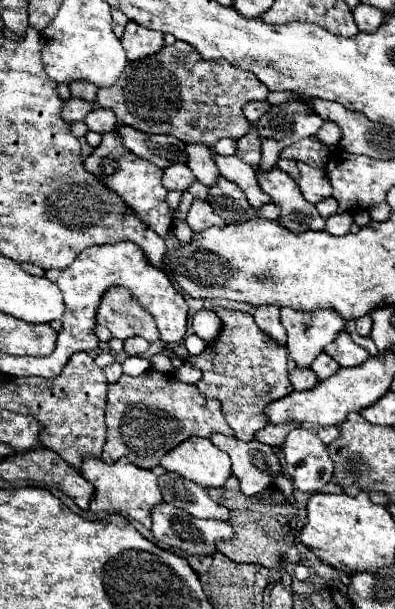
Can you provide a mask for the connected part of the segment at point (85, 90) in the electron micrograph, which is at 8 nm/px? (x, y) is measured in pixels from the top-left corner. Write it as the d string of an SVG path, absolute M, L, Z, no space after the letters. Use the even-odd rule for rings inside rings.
M82 79L82 81L72 81L70 91L72 91L72 97L80 97L80 99L86 99L86 101L96 101L98 87L94 87L90 81Z

